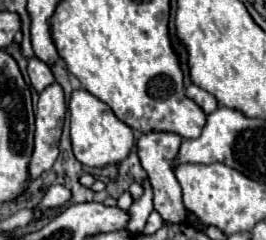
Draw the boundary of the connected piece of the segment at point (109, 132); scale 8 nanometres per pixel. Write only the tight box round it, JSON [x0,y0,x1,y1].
[69,90,135,168]

